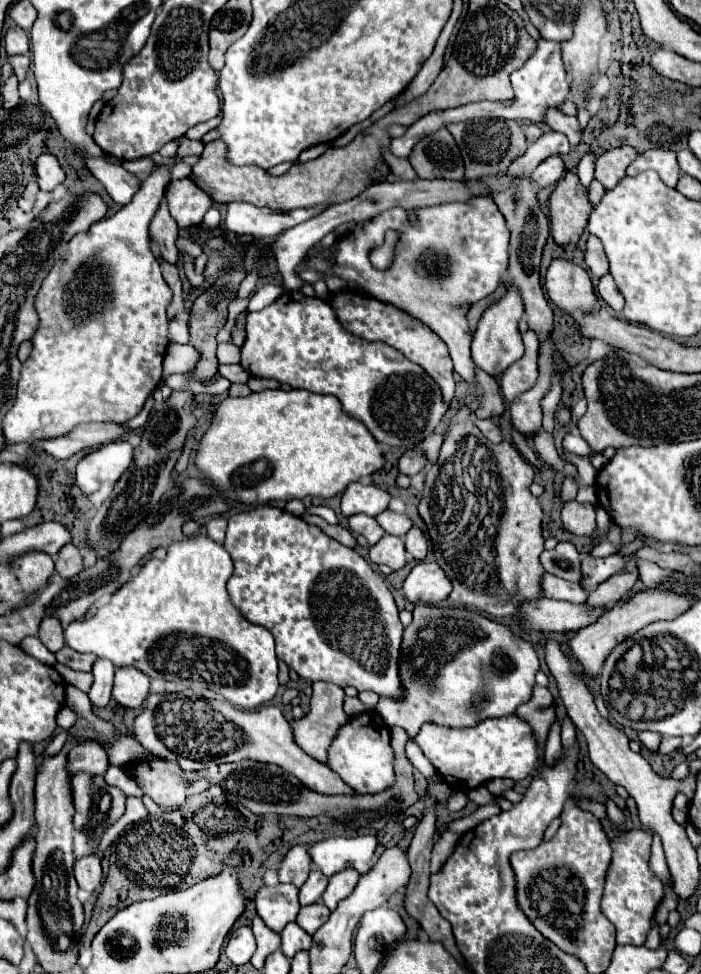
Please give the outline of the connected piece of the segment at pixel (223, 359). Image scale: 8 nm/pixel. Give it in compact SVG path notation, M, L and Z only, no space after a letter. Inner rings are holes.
M221 343L217 347L219 363L239 363L239 347L233 343Z

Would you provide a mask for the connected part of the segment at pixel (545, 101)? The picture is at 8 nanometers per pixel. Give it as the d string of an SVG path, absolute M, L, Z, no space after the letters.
M541 39L537 43L537 51L533 53L533 57L521 69L511 73L511 83L515 89L515 99L511 103L469 103L457 109L445 109L445 111L435 111L435 113L425 115L423 119L413 123L403 137L391 141L393 155L407 157L413 151L415 141L455 121L467 121L467 119L477 119L477 117L507 117L507 119L517 119L517 121L527 119L531 123L545 123L547 111L559 109L567 101L567 95L569 95L569 81L567 81L567 73L565 73L563 59L561 59L561 45Z

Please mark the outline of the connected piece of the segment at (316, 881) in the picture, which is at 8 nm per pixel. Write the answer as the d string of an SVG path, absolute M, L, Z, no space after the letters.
M313 869L311 875L307 877L305 885L299 889L299 903L301 905L311 905L311 903L319 901L325 887L327 887L327 881L329 879L319 869Z

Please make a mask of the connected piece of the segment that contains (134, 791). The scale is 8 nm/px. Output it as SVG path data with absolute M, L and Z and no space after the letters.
M111 765L103 777L107 779L107 783L109 783L109 785L119 787L119 789L121 789L125 795L143 797L143 791L137 787L137 783L135 783L135 781L133 781L133 779L131 779L127 773L123 773L123 769L119 769L119 767Z

